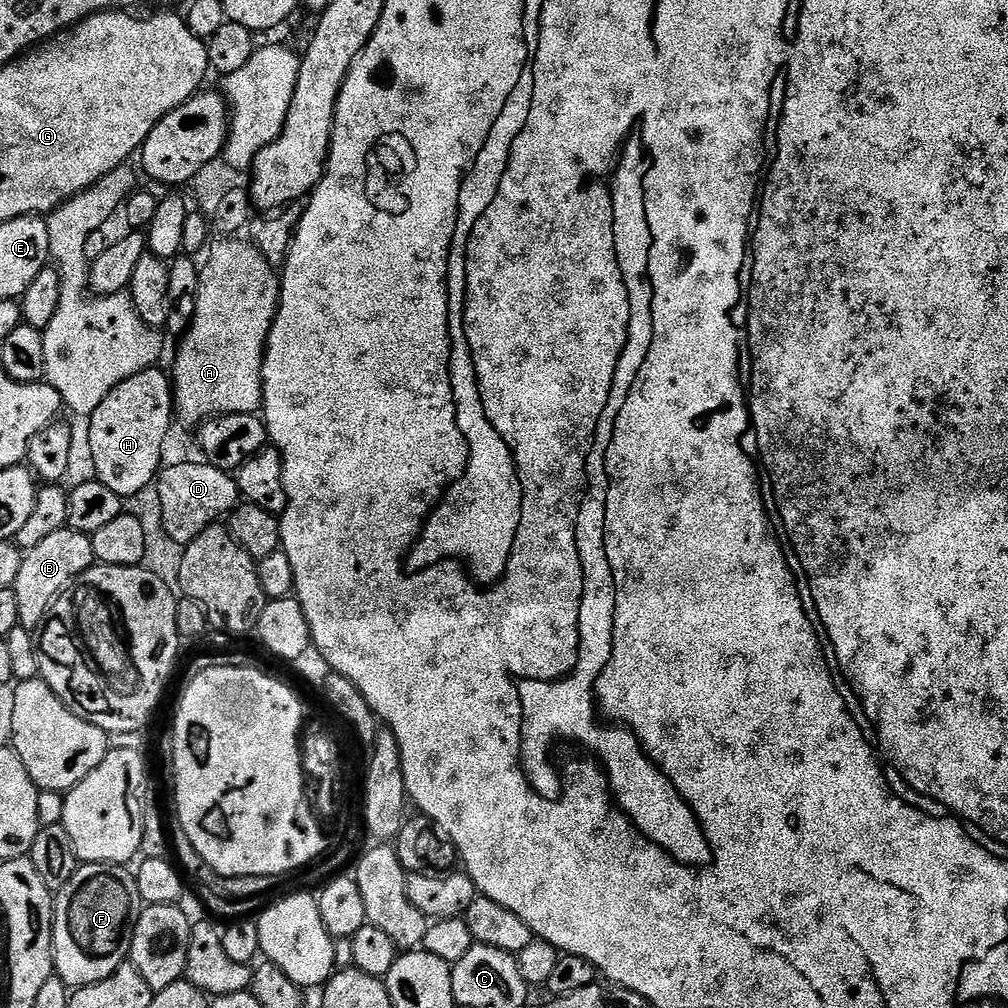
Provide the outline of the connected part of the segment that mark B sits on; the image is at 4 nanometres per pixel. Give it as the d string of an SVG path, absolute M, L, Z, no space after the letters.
M63 527L50 534L34 550L24 553L22 570L18 570L15 590L18 594L18 618L20 627L35 633L43 625L48 609L60 595L77 580L86 569L92 567L96 555L91 535Z

